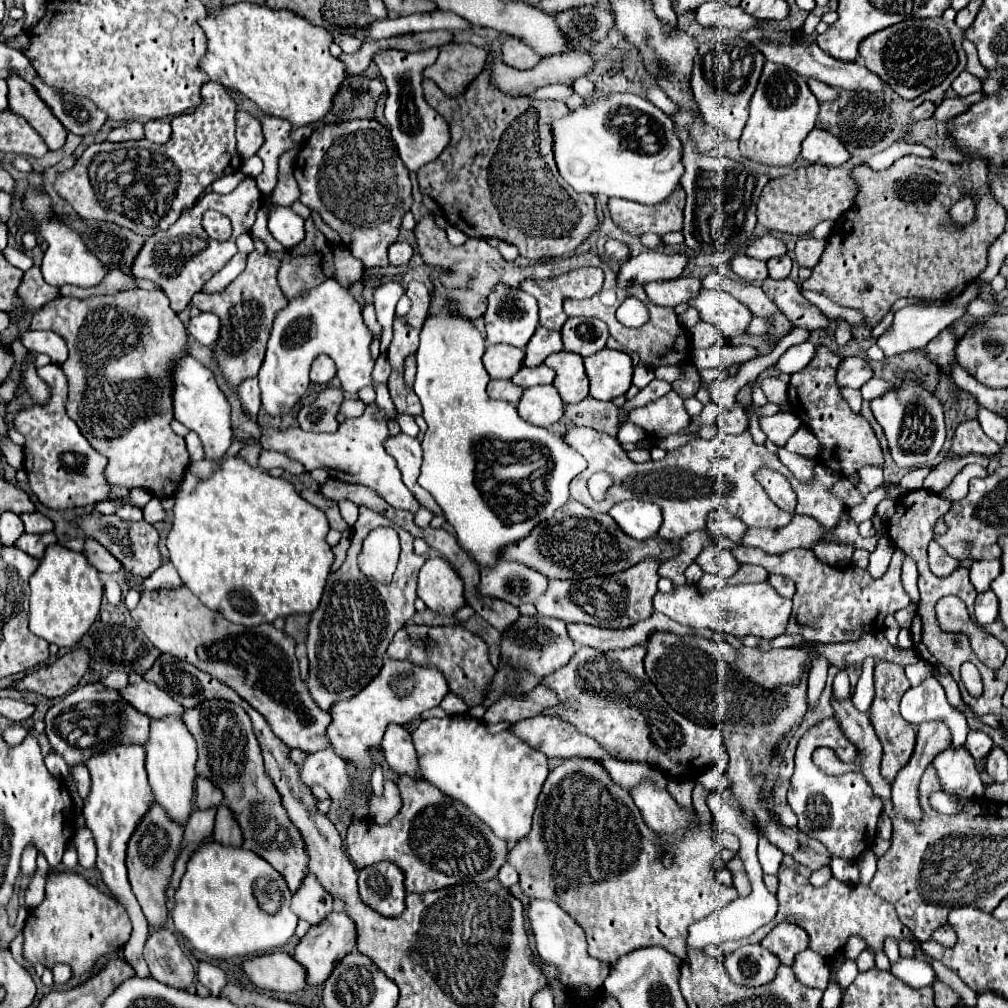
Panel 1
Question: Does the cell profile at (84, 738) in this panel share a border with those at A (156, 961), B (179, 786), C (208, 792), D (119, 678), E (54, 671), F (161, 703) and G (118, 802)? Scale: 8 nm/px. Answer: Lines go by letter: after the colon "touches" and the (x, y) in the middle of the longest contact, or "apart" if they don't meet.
A: apart
B: touches (149, 732)
C: apart
D: touches (108, 686)
E: touches (69, 693)
F: touches (134, 706)
G: touches (112, 748)

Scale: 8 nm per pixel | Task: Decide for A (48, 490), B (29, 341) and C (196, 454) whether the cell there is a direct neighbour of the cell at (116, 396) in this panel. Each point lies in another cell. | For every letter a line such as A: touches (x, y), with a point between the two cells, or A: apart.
A: touches (80, 430)
B: touches (60, 335)
C: touches (187, 450)

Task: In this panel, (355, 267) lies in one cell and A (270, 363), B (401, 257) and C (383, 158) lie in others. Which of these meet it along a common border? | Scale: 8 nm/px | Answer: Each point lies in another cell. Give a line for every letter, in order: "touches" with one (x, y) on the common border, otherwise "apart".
A: touches (340, 284)
B: apart
C: touches (353, 255)

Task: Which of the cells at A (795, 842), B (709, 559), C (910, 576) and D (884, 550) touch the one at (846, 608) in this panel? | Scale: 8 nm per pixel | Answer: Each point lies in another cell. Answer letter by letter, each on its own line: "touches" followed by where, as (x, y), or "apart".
A: touches (845, 641)
B: touches (734, 556)
C: touches (901, 580)
D: touches (885, 569)

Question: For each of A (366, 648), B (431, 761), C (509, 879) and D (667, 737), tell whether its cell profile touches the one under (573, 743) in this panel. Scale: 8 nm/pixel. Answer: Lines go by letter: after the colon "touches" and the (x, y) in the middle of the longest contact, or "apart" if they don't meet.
A: apart
B: touches (528, 744)
C: apart
D: touches (581, 733)

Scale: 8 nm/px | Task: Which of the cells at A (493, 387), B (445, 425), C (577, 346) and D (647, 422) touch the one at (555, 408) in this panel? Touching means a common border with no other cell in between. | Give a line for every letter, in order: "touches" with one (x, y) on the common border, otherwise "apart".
A: touches (520, 397)
B: touches (528, 421)
C: apart
D: apart

